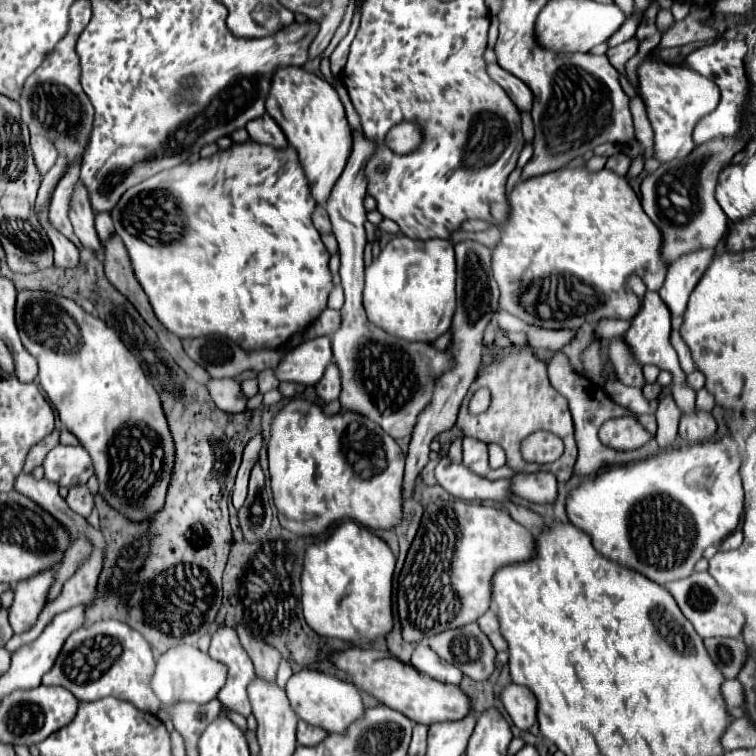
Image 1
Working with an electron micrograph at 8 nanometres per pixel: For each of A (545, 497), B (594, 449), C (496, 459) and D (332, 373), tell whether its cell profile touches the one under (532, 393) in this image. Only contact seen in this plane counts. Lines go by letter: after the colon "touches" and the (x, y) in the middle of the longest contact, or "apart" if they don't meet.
A: touches (538, 471)
B: touches (569, 413)
C: touches (501, 447)
D: apart

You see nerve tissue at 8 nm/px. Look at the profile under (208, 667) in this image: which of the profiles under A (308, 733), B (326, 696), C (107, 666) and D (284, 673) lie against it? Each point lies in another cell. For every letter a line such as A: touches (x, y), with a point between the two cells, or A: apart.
A: apart
B: apart
C: touches (153, 690)
D: apart

